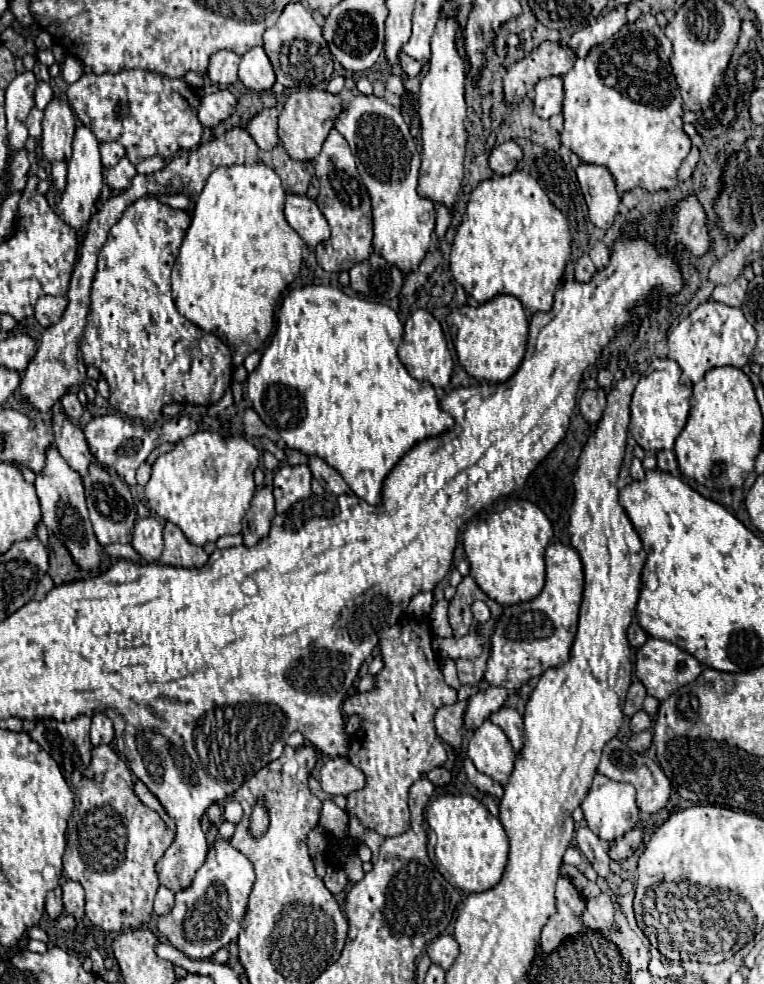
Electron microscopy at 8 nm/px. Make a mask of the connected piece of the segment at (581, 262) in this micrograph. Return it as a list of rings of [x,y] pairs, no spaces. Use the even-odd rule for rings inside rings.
[[[588,254],[580,257],[575,264],[575,279],[587,283],[596,272],[594,263]]]

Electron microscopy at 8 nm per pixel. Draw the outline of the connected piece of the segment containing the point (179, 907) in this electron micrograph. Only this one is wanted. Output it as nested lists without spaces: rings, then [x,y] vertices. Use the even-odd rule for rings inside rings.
[[[216,839],[212,843],[212,853],[206,855],[204,865],[196,871],[192,887],[178,891],[174,909],[158,917],[158,931],[190,959],[210,959],[220,947],[238,939],[252,885],[254,867],[250,859],[226,839]]]

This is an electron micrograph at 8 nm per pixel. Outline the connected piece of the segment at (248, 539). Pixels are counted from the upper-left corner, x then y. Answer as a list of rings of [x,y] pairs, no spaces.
[[[264,485],[256,491],[254,499],[250,503],[250,509],[242,521],[242,535],[244,535],[244,545],[252,547],[258,543],[264,535],[268,535],[270,521],[274,517],[274,495],[272,487]]]

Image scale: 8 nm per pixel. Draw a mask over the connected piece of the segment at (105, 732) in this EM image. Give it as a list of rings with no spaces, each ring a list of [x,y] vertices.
[[[96,713],[92,717],[90,727],[90,741],[94,747],[96,745],[110,745],[114,739],[114,727],[112,721],[104,713]]]

